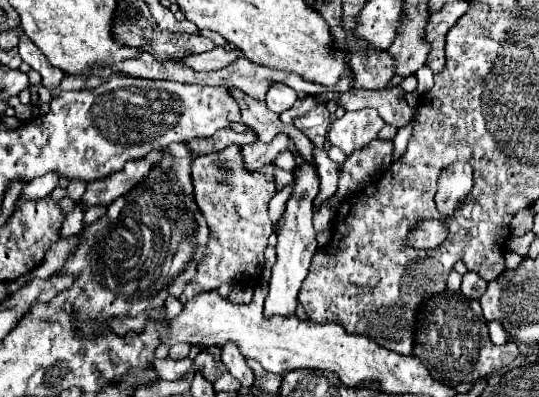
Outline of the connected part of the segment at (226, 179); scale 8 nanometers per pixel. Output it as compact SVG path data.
M236 146L222 150L220 156L208 154L194 158L190 176L196 204L210 228L210 242L208 252L196 266L196 276L184 290L186 298L214 290L224 282L244 282L260 274L264 266L264 248L268 246L268 236L272 234L268 202L276 194L274 166L268 164L260 172L246 172L242 168L242 154Z

